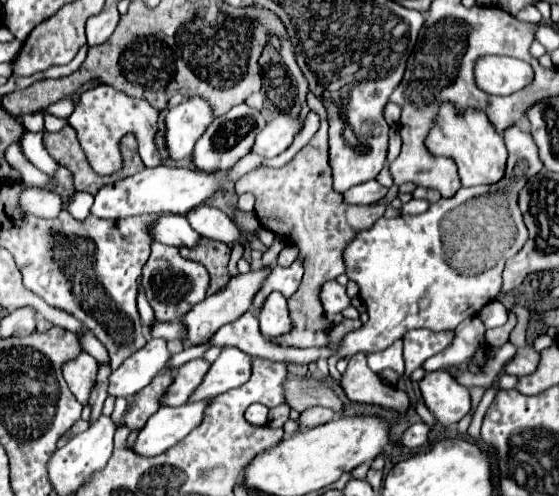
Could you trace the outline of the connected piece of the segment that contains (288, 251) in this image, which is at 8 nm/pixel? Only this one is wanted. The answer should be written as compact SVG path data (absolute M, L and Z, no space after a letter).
M285 246L281 252L279 252L279 256L277 256L277 264L279 266L291 266L293 262L295 262L295 254L297 250L295 248L291 248L291 246Z

